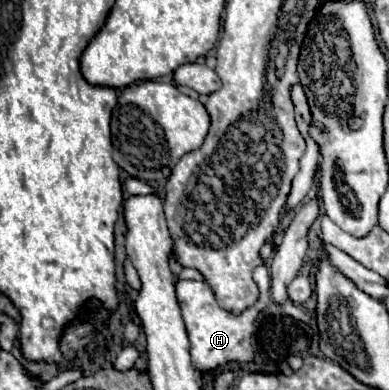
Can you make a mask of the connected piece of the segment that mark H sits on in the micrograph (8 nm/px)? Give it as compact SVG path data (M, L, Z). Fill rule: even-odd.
M266 265L256 267L254 281L260 287L260 299L252 309L246 309L240 317L232 317L232 313L224 313L224 309L220 309L220 305L216 305L216 297L204 281L176 281L176 297L178 297L186 333L190 339L192 365L200 373L210 373L216 367L230 363L230 361L248 363L254 359L254 351L252 351L252 335L256 331L254 321L256 321L258 313L270 305L270 275L268 275Z

